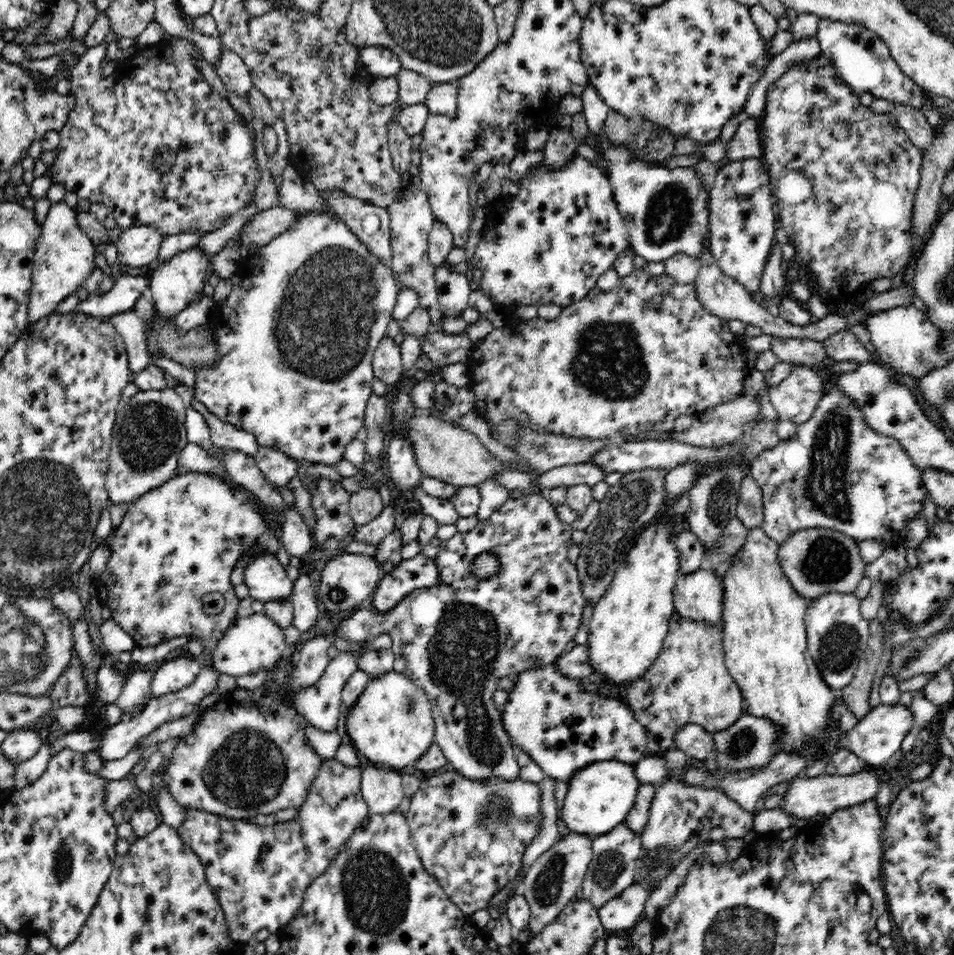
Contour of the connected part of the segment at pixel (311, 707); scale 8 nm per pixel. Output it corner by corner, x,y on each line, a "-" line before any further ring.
366,646
358,652
340,652
338,656
328,661
324,674
310,686
300,689
294,696
294,705
296,712
304,717
304,721
310,727
316,728
322,732
333,732
337,728
338,716
341,707
341,694
344,683
358,669
359,658
366,652

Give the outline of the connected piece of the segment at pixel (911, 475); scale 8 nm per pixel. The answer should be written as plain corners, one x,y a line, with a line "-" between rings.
831,382
827,386
827,391
824,397
820,398
818,406
814,414
806,422
797,425
797,431
795,436
790,439
781,440
774,448
769,450
764,449
756,458
750,460
748,464
748,472
750,476
758,483
762,493
764,516
762,519
762,528
765,533
775,540
778,545
788,540
788,537
796,532
796,530
802,530
804,528
827,528
837,530
844,535
854,539
856,542
868,539
881,539
886,544
901,544
903,539
904,525
913,519
916,515
922,513
924,508
922,502
927,494
927,488
923,483
921,477
921,471
914,464
911,456
902,448
902,445
891,436
884,436
879,432
876,432
873,428
870,428
863,417
863,412
853,404
853,400
850,400
844,391
840,389
840,386
834,386

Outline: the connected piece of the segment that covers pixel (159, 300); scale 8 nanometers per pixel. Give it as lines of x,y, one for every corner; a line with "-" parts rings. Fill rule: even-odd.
198,249
180,252
177,256
153,266
150,273
150,290
155,312
165,318
175,317
200,294
205,283
205,272
208,270
210,259

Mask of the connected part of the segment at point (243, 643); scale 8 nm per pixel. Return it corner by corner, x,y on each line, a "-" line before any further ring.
254,613
246,618
240,617
224,637
218,640
218,647
212,654
211,666
219,673
224,672
235,677
256,674
263,669
272,669
284,656
284,650
287,647
283,631
274,621
268,619
265,613

